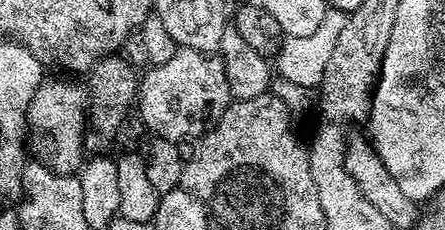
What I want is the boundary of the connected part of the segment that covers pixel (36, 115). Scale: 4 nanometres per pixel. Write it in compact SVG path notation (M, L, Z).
M41 82L28 114L29 140L37 152L38 161L58 174L75 174L85 160L84 122L87 122L87 96L82 87L67 82Z

